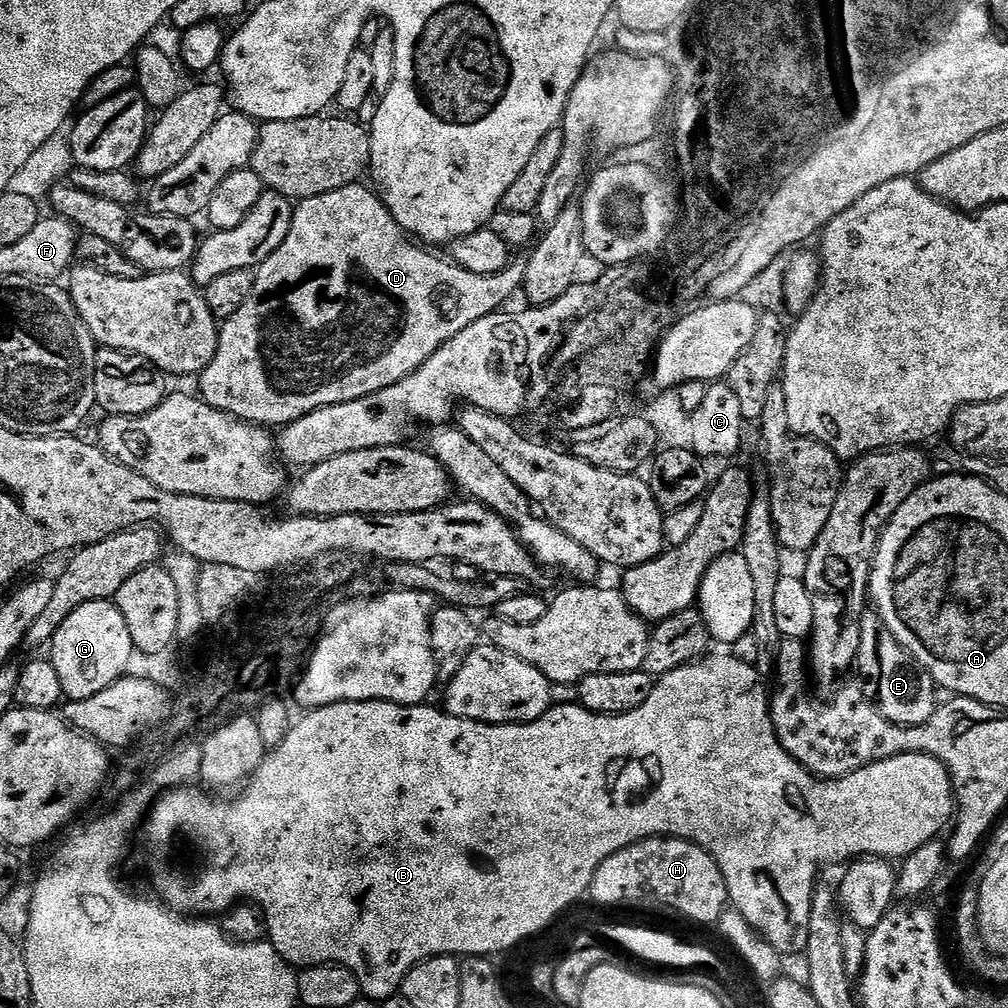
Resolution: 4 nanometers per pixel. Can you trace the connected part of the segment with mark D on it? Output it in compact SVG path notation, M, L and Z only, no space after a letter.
M357 182L345 188L330 190L330 194L318 194L309 200L301 200L295 205L296 213L290 222L290 234L286 234L286 242L282 242L282 246L278 246L278 250L274 250L274 254L270 254L270 258L266 258L266 262L255 269L254 290L250 298L246 298L242 310L238 310L238 314L223 321L218 338L218 350L212 361L198 376L200 399L226 414L236 416L240 420L247 420L249 424L261 426L273 426L272 424L287 426L292 421L319 408L338 406L342 402L367 400L374 393L386 390L402 382L402 378L414 374L426 361L433 359L439 353L440 347L447 340L453 340L462 330L478 322L478 318L486 318L492 312L501 311L507 305L504 303L515 292L517 295L523 289L527 259L509 260L508 265L498 274L470 274L470 270L453 264L451 259L439 260L432 253L435 251L409 239L404 229L398 226L398 222L388 212L383 199L371 187L363 188L362 185L363 183Z

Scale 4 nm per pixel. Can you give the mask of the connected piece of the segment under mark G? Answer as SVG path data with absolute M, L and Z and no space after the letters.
M99 600L98 602L86 602L86 606L78 606L62 626L52 635L50 641L50 659L54 670L58 670L58 678L62 681L62 690L69 701L85 700L110 686L115 680L120 679L129 671L134 657L134 645L132 631L126 626L126 618L122 610L118 610L112 600Z

